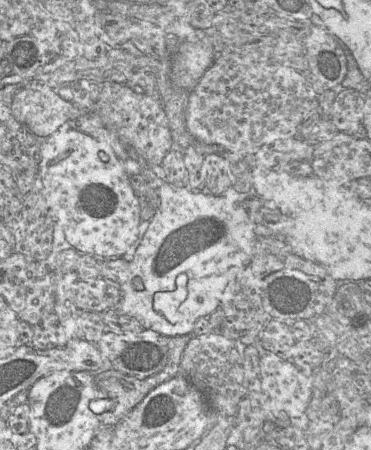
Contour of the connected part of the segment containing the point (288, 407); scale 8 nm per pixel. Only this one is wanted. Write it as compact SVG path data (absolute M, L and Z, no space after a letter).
M267 353L259 359L258 379L260 390L277 409L287 414L289 420L305 413L313 388L311 375L291 362Z

